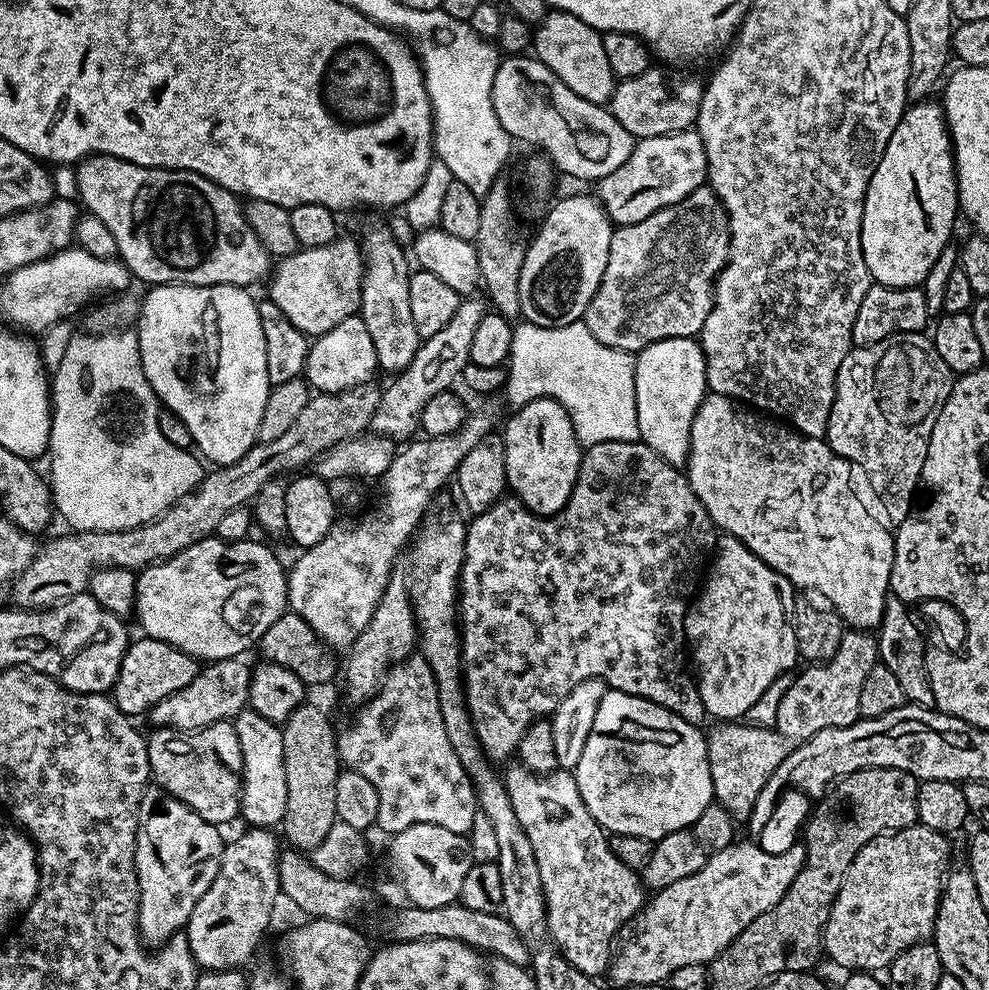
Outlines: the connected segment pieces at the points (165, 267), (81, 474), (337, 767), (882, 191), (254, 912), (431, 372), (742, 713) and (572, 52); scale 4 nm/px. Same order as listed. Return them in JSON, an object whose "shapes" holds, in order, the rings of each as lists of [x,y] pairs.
{"shapes":[[[[97,154],[85,156],[75,165],[76,192],[87,215],[98,218],[110,230],[116,243],[116,256],[144,286],[158,284],[239,284],[253,286],[270,272],[270,257],[258,234],[244,216],[244,204],[236,193],[207,180],[197,172],[181,168],[151,168],[122,158]]],[[[135,331],[83,335],[74,337],[65,346],[60,356],[60,365],[56,368],[56,377],[53,375],[50,380],[52,499],[55,511],[64,515],[69,529],[81,532],[121,532],[123,528],[133,528],[155,520],[169,506],[178,503],[204,479],[206,468],[189,449],[170,446],[170,442],[162,438],[162,430],[158,430],[162,405],[142,370]]],[[[311,702],[299,704],[282,725],[282,762],[286,766],[286,814],[282,829],[293,849],[316,848],[330,832],[330,826],[338,823],[334,786],[338,786],[342,765],[336,749],[337,735],[337,729],[332,729],[331,718]]],[[[924,102],[905,107],[904,117],[870,178],[864,199],[862,254],[873,281],[891,288],[923,285],[939,254],[953,239],[952,227],[960,208],[958,173],[954,148],[948,145],[946,113],[939,103],[920,103]]],[[[254,827],[244,831],[248,832],[242,833],[237,840],[229,839],[225,843],[224,853],[220,855],[218,874],[214,882],[210,882],[210,890],[206,890],[202,898],[198,898],[186,925],[188,945],[193,958],[201,969],[210,972],[221,972],[231,968],[240,970],[245,967],[243,964],[255,954],[256,947],[259,946],[260,939],[272,920],[272,899],[281,895],[280,879],[276,870],[281,854],[281,849],[276,848],[277,833],[267,828]]],[[[461,299],[458,310],[454,310],[454,318],[438,330],[430,338],[421,340],[418,354],[410,358],[410,366],[395,377],[396,380],[387,389],[381,391],[380,401],[374,410],[371,427],[379,435],[388,436],[395,442],[408,442],[417,435],[420,428],[422,410],[426,410],[426,402],[434,398],[434,394],[442,394],[453,387],[452,383],[459,381],[464,374],[464,368],[470,362],[470,345],[474,338],[474,330],[478,330],[478,322],[482,322],[486,311],[483,299]]],[[[727,534],[717,535],[714,548],[702,587],[689,603],[688,613],[684,616],[684,634],[687,643],[694,649],[694,668],[698,673],[705,713],[709,717],[717,716],[715,719],[720,722],[736,722],[751,713],[754,702],[762,697],[775,679],[783,677],[798,664],[792,625],[796,619],[798,599],[794,585],[782,574],[778,574],[778,570],[762,562],[762,558],[755,556],[738,538]]],[[[549,11],[535,29],[531,47],[534,49],[534,56],[579,97],[603,106],[611,100],[618,81],[610,70],[610,61],[606,59],[602,35],[586,22],[582,22],[582,18],[569,12]]]]}

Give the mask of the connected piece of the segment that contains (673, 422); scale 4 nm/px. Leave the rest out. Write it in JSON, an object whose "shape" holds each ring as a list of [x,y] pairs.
{"shape":[[[666,338],[635,353],[634,394],[638,410],[640,440],[672,467],[683,469],[688,462],[690,430],[698,406],[709,391],[706,358],[699,339]]]}

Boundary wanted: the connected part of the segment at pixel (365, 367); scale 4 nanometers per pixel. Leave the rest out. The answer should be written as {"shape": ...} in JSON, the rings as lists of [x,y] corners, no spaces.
{"shape":[[[354,315],[338,322],[334,330],[315,337],[308,349],[303,375],[317,393],[335,394],[347,388],[367,385],[372,375],[377,375],[378,365],[374,354],[374,342],[366,331],[366,322],[360,315]]]}

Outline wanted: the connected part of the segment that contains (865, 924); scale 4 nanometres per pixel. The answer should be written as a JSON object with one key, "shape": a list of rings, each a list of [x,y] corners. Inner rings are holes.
{"shape":[[[915,823],[900,832],[889,832],[871,840],[850,862],[842,886],[832,903],[828,921],[822,937],[822,952],[840,968],[852,972],[873,974],[887,969],[889,964],[910,946],[933,939],[936,926],[936,912],[940,908],[942,878],[950,871],[948,864],[948,840],[943,832],[935,832],[922,823]]]}

